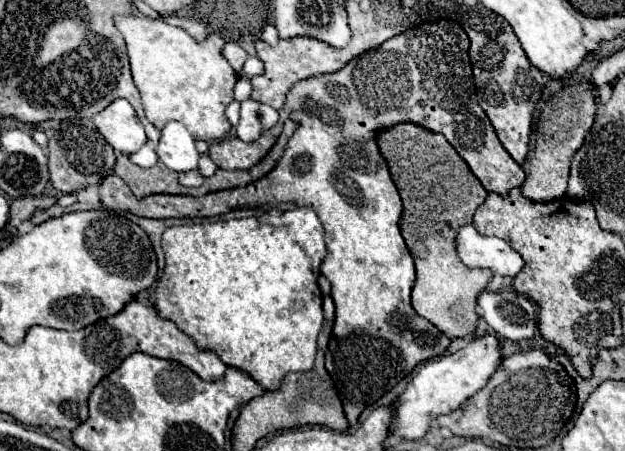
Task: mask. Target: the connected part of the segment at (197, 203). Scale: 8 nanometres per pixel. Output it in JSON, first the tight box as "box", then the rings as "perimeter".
{"box":[99,19,525,425],"perimeter":[[[451,19],[421,23],[401,35],[391,37],[379,47],[361,53],[337,73],[317,75],[295,83],[287,93],[285,107],[281,109],[281,119],[277,121],[275,127],[265,131],[253,143],[245,143],[237,137],[221,139],[209,147],[209,157],[221,169],[249,169],[267,155],[267,151],[273,147],[287,119],[293,119],[297,123],[297,129],[285,145],[283,157],[279,159],[279,167],[275,167],[269,175],[265,175],[265,179],[257,179],[237,189],[207,193],[203,197],[149,195],[145,199],[137,199],[121,177],[107,175],[99,185],[99,195],[101,195],[101,203],[107,209],[129,212],[149,219],[217,217],[237,207],[261,207],[266,210],[278,208],[285,211],[294,209],[297,205],[299,207],[311,205],[325,229],[327,257],[321,263],[321,275],[329,279],[331,297],[335,301],[335,327],[329,339],[325,367],[339,391],[347,421],[355,425],[365,407],[373,405],[381,395],[385,395],[391,387],[395,387],[405,375],[413,371],[417,363],[441,355],[451,343],[447,335],[443,335],[427,319],[419,317],[411,307],[409,291],[415,281],[415,267],[413,267],[413,257],[399,231],[399,217],[403,209],[401,197],[391,179],[387,161],[379,151],[377,131],[395,127],[399,123],[415,123],[431,133],[441,133],[455,147],[461,159],[469,165],[469,169],[481,181],[481,185],[489,193],[497,193],[501,197],[505,197],[513,187],[521,187],[521,183],[525,181],[525,173],[513,161],[513,157],[503,149],[491,121],[487,119],[485,111],[477,103],[475,81],[469,63],[469,37],[463,31],[463,27]]]}

